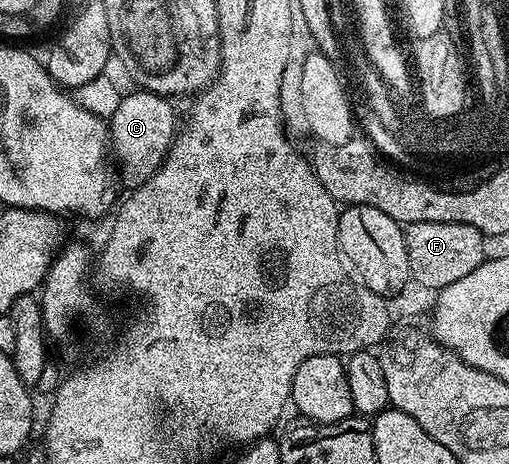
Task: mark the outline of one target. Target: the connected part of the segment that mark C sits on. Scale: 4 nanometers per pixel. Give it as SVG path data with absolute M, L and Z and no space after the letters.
M140 88L132 90L132 94L124 93L120 97L117 112L109 119L109 146L119 157L119 170L127 188L137 187L155 175L177 133L175 110L164 95Z

